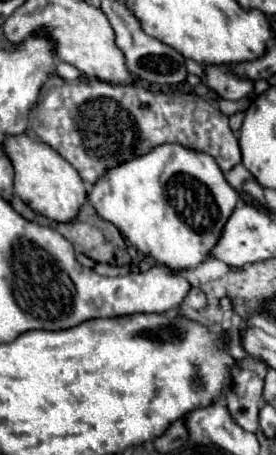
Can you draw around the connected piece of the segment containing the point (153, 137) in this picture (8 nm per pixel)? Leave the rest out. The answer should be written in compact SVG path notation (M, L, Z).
M50 76L40 92L38 104L30 112L28 128L40 142L70 162L86 184L96 184L110 168L144 156L160 144L180 144L196 152L206 152L224 172L242 162L238 140L228 126L228 116L216 106L192 94L150 92L138 84L112 86L84 76L76 82L66 82L60 76Z

